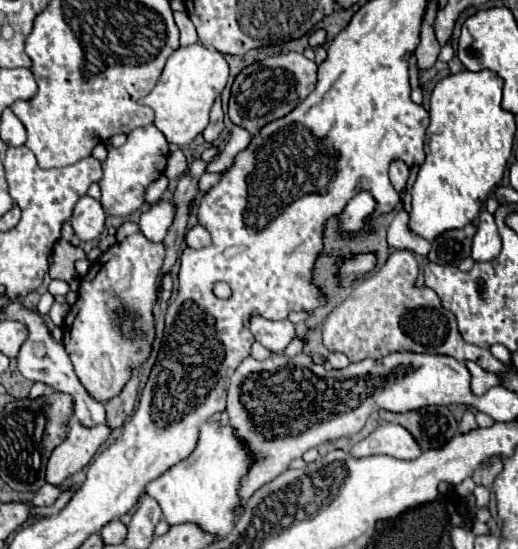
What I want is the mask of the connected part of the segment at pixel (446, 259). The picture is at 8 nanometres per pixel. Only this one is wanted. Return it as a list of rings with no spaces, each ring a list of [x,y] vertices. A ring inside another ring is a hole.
[[[469,223],[461,229],[451,229],[433,239],[433,247],[427,255],[429,261],[437,265],[459,265],[471,255],[471,237],[475,235],[475,225]]]

